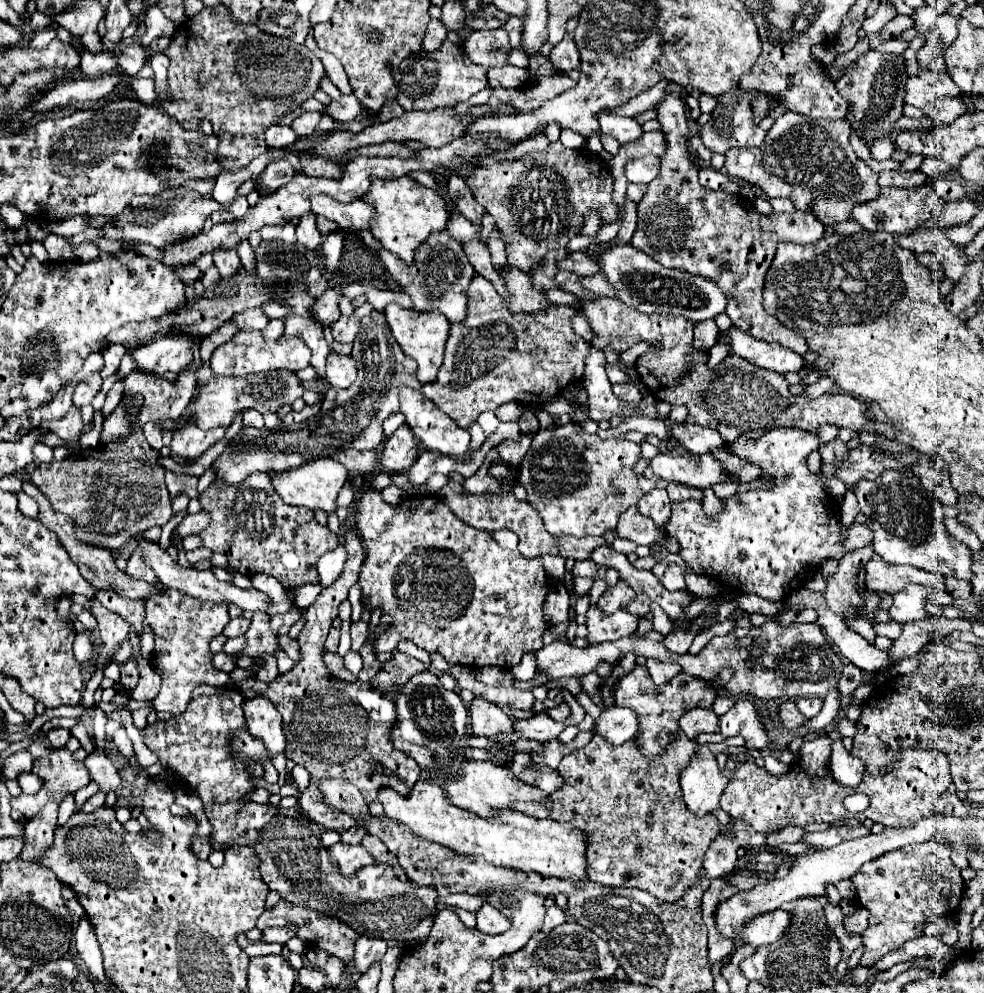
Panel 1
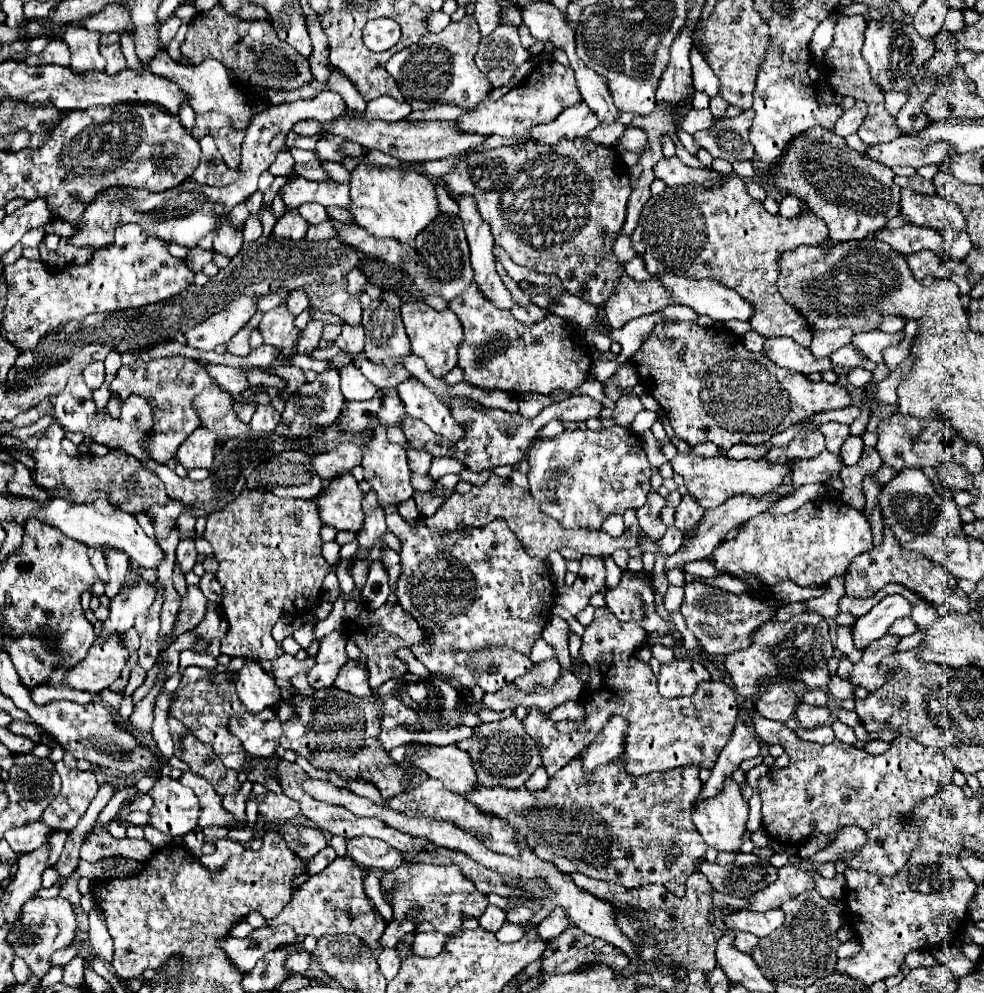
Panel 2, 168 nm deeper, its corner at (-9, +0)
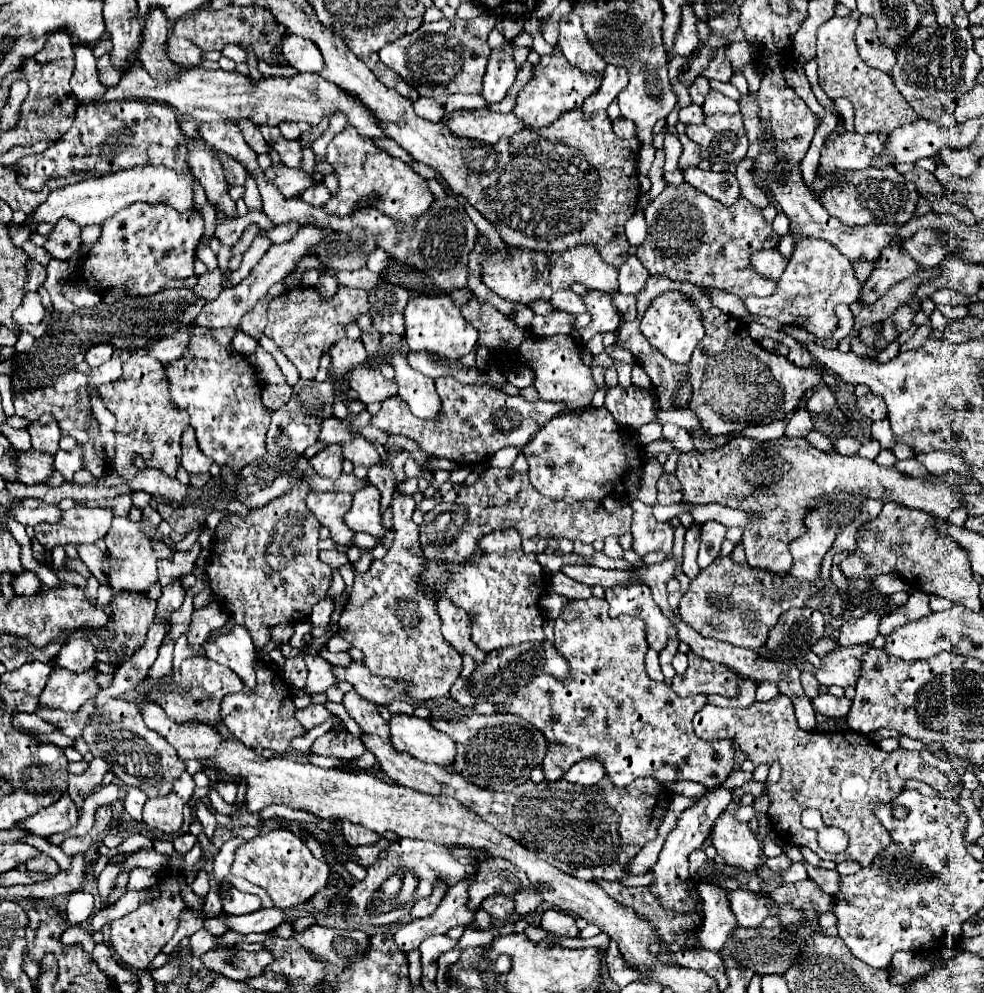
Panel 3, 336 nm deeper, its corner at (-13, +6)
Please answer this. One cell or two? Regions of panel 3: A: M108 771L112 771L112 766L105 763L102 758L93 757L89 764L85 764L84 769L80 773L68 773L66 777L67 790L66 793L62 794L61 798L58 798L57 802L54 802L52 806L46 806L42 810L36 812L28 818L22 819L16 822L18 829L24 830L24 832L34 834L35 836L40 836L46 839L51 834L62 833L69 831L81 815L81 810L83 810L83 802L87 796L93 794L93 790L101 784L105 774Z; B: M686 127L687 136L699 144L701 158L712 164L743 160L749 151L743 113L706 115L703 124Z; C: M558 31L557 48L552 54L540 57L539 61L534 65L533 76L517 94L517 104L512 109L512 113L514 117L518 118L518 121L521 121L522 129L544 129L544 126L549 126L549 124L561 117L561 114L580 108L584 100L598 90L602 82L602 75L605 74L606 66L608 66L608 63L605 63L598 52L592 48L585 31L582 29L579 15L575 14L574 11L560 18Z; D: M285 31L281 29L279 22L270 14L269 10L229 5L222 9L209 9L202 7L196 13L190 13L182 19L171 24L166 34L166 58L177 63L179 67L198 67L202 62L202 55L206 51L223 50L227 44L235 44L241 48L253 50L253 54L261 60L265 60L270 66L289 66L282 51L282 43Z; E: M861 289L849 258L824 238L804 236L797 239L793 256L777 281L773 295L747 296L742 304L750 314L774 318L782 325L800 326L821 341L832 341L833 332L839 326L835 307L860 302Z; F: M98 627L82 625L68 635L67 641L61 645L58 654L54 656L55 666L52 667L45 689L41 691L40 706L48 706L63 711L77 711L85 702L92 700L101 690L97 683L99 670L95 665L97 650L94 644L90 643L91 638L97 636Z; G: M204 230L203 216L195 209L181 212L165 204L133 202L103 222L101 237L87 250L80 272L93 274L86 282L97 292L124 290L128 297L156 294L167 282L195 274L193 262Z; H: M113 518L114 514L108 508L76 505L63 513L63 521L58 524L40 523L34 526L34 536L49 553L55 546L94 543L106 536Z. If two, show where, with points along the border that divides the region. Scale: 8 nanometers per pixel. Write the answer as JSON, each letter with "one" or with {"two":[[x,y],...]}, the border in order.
{"A":{"two":[[66,792],[74,803],[78,815]]},"B":"one","C":{"two":[[557,47],[563,56],[583,73],[598,73],[601,75]]},"D":{"two":[[170,28],[174,33],[179,34],[183,38],[186,37],[205,51]]},"E":"one","F":{"two":[[94,665],[80,672],[74,672],[61,665],[55,666]]},"G":"one","H":"one"}

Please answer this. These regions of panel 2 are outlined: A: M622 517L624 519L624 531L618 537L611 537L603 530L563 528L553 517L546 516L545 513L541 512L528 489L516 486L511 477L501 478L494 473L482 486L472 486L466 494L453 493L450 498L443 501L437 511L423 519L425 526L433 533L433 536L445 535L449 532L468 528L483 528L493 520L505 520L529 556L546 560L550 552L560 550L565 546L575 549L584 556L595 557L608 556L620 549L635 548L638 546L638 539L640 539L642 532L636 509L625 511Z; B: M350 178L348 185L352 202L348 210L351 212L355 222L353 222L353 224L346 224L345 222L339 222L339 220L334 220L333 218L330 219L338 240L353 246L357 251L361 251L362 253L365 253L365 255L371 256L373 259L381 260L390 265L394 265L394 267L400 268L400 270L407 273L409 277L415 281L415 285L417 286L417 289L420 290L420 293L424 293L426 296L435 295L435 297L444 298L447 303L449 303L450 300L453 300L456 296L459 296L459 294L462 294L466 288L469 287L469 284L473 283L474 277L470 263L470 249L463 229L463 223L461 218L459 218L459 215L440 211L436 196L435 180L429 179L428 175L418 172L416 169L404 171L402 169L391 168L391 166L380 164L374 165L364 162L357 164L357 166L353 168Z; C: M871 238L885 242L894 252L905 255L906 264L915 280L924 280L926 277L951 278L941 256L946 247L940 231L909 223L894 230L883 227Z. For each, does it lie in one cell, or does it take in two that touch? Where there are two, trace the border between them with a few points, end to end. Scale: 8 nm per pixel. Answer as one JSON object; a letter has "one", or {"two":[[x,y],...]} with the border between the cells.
{"A":"one","B":{"two":[[439,210],[415,236],[413,246],[393,237],[377,237],[355,221]]},"C":{"two":[[941,254],[928,249],[920,249],[905,255]]}}

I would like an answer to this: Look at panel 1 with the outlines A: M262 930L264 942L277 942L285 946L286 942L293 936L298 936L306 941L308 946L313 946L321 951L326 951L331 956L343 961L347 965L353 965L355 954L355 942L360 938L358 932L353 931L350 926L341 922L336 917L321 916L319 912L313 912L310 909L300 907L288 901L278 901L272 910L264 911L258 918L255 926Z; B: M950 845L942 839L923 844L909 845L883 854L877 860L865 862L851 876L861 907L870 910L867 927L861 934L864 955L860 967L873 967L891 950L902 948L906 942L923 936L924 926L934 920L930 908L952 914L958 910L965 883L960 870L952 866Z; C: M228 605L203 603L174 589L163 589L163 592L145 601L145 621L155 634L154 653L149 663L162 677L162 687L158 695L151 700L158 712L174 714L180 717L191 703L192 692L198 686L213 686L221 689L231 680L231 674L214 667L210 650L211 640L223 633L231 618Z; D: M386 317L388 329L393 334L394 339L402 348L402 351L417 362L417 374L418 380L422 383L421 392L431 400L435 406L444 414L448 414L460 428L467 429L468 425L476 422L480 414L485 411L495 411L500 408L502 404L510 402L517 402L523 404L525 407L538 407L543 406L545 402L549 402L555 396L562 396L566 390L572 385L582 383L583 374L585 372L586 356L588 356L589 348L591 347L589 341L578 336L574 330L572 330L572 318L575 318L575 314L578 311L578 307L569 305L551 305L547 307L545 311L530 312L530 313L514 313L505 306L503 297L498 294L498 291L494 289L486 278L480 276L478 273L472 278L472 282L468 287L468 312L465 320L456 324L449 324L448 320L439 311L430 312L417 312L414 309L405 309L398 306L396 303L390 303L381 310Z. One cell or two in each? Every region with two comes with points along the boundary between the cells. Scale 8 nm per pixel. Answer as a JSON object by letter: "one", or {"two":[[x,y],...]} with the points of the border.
{"A":{"two":[[263,931],[271,925],[282,926],[285,923],[290,923],[296,927],[297,935]]},"B":"one","C":"one","D":{"two":[[451,324],[437,374],[431,381],[422,383]]}}

